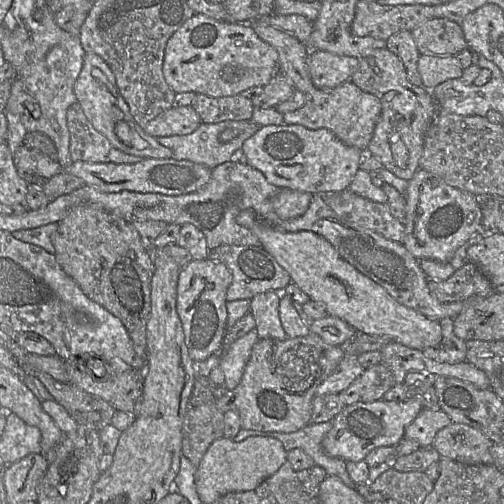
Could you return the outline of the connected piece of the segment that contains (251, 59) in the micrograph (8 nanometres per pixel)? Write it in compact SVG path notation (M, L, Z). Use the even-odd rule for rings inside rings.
M194 13L167 41L162 72L166 83L175 93L194 92L210 97L239 95L252 87L264 87L278 71L278 53L255 33L250 23L217 21Z

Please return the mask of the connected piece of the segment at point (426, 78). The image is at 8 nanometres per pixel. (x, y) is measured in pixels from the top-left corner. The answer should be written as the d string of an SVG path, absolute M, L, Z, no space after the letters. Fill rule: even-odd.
M430 54L420 55L418 72L424 88L432 90L446 80L461 78L463 67L456 55L436 56Z

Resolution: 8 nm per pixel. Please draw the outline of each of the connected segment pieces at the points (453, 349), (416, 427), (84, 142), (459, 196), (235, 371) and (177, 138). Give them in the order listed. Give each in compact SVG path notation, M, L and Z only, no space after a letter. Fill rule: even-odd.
M443 318L439 321L442 329L442 341L438 347L422 350L424 355L441 363L456 364L466 361L466 343L453 332L453 319Z
M422 409L412 423L405 428L404 438L415 440L421 447L432 445L437 432L452 423L440 410Z
M77 102L67 110L67 127L72 162L134 164L145 159L115 148L92 126Z
M418 169L408 181L405 193L406 215L403 220L403 245L418 260L450 262L457 248L481 230L481 200L445 183L424 169Z
M255 329L234 341L229 348L219 351L219 366L224 374L226 390L234 389L240 382L250 358L253 345L260 339Z
M226 120L219 123L205 124L202 123L199 127L187 135L175 135L168 137L154 137L162 146L172 150L173 157L176 160L189 160L194 163L202 164L209 169L213 169L223 163L229 162L232 154L242 148L242 144L245 140L253 136L261 127L251 121L244 120ZM232 128L238 130L239 135L228 143L222 143L219 141L219 134L227 129Z

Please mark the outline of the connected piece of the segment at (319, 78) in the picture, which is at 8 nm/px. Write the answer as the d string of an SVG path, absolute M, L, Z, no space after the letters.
M311 50L307 58L311 80L319 89L335 88L350 81L358 61L356 57L337 55L323 50Z

